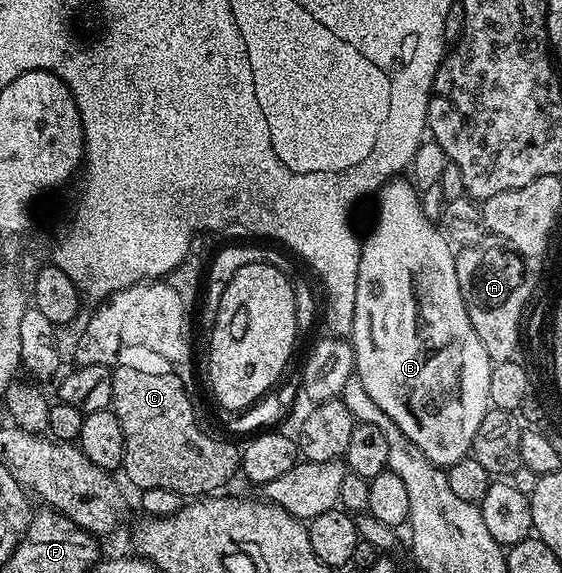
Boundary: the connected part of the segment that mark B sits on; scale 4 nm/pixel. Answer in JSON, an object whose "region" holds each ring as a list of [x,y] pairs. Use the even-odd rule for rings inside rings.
{"region":[[[408,177],[390,178],[380,190],[376,191],[377,219],[373,222],[373,231],[364,235],[359,258],[359,288],[355,290],[355,320],[351,341],[353,355],[357,361],[355,378],[367,388],[367,396],[383,408],[383,412],[397,425],[399,432],[411,440],[437,466],[450,468],[456,462],[470,457],[475,440],[475,432],[479,432],[479,424],[483,424],[483,416],[488,414],[491,407],[489,393],[491,392],[491,372],[494,363],[487,356],[487,348],[483,348],[483,340],[479,340],[479,332],[471,324],[471,316],[467,316],[467,308],[463,304],[463,296],[459,292],[459,276],[455,276],[455,250],[448,237],[439,229],[438,223],[425,215],[421,207],[418,191]]]}

